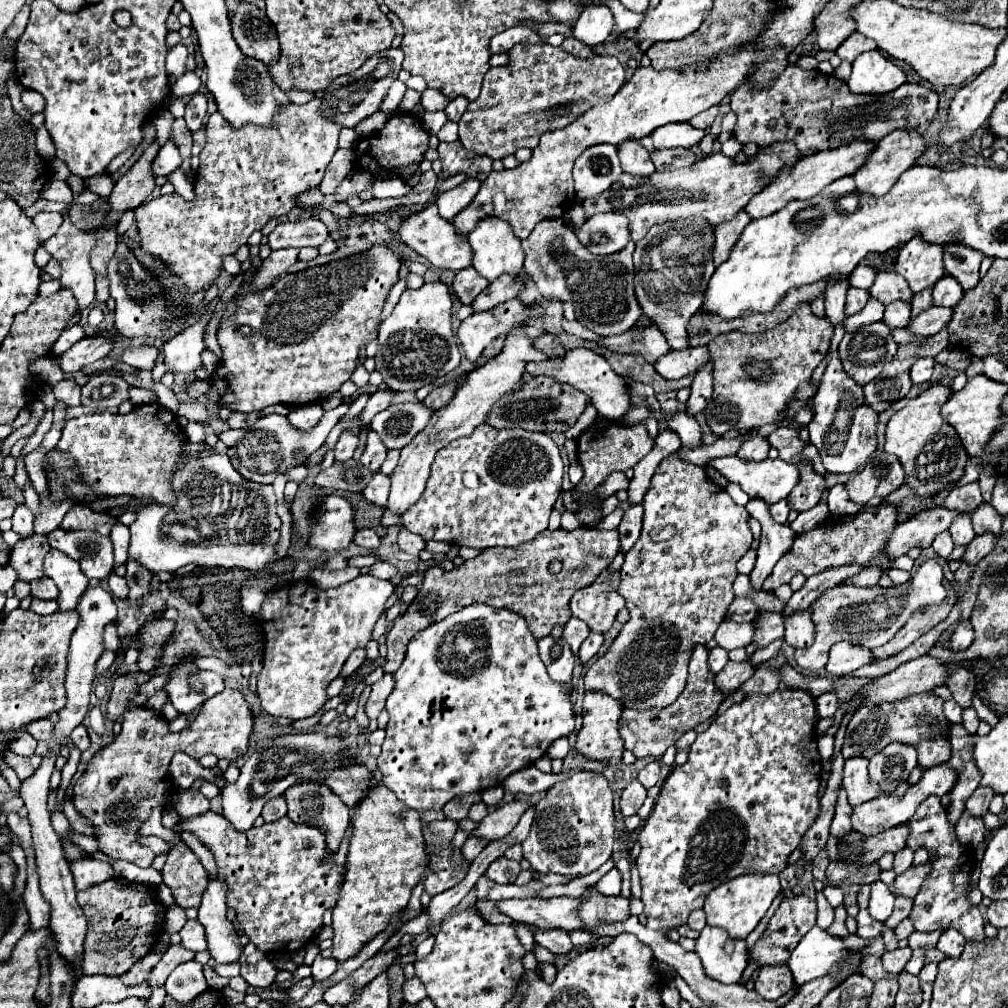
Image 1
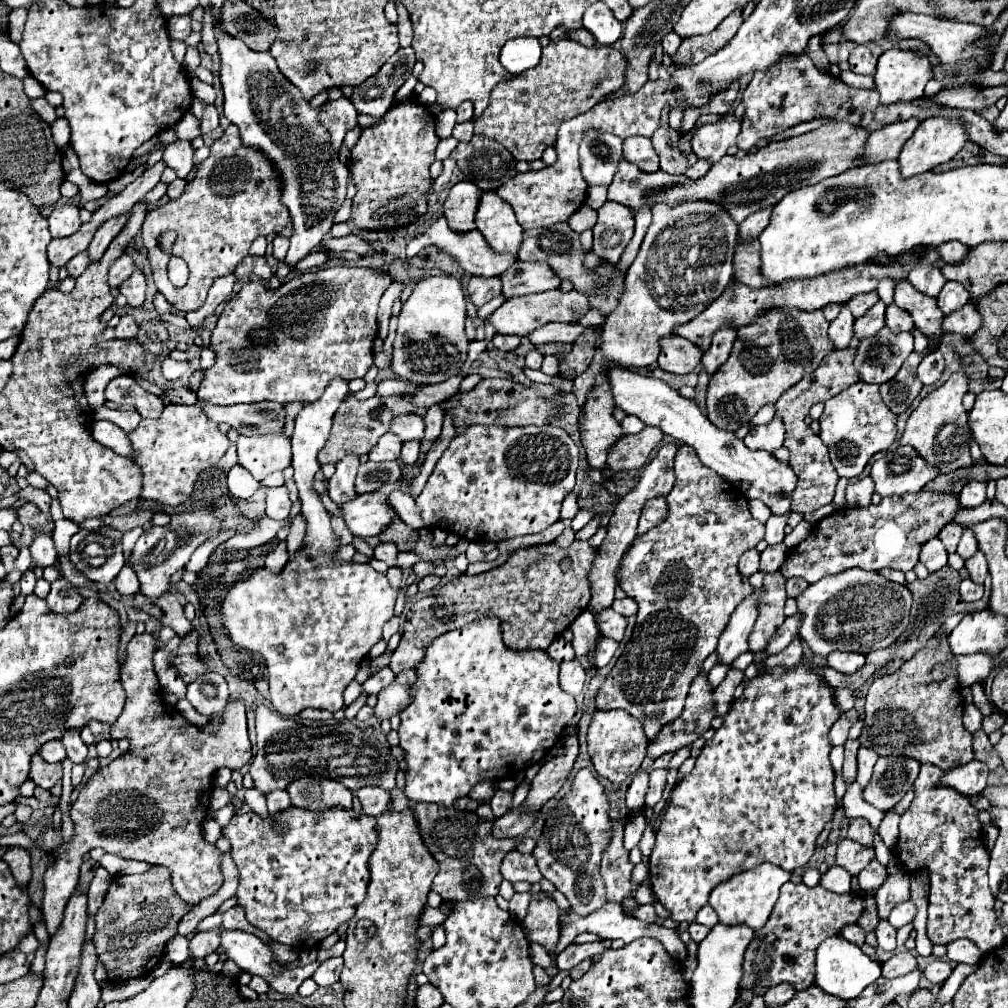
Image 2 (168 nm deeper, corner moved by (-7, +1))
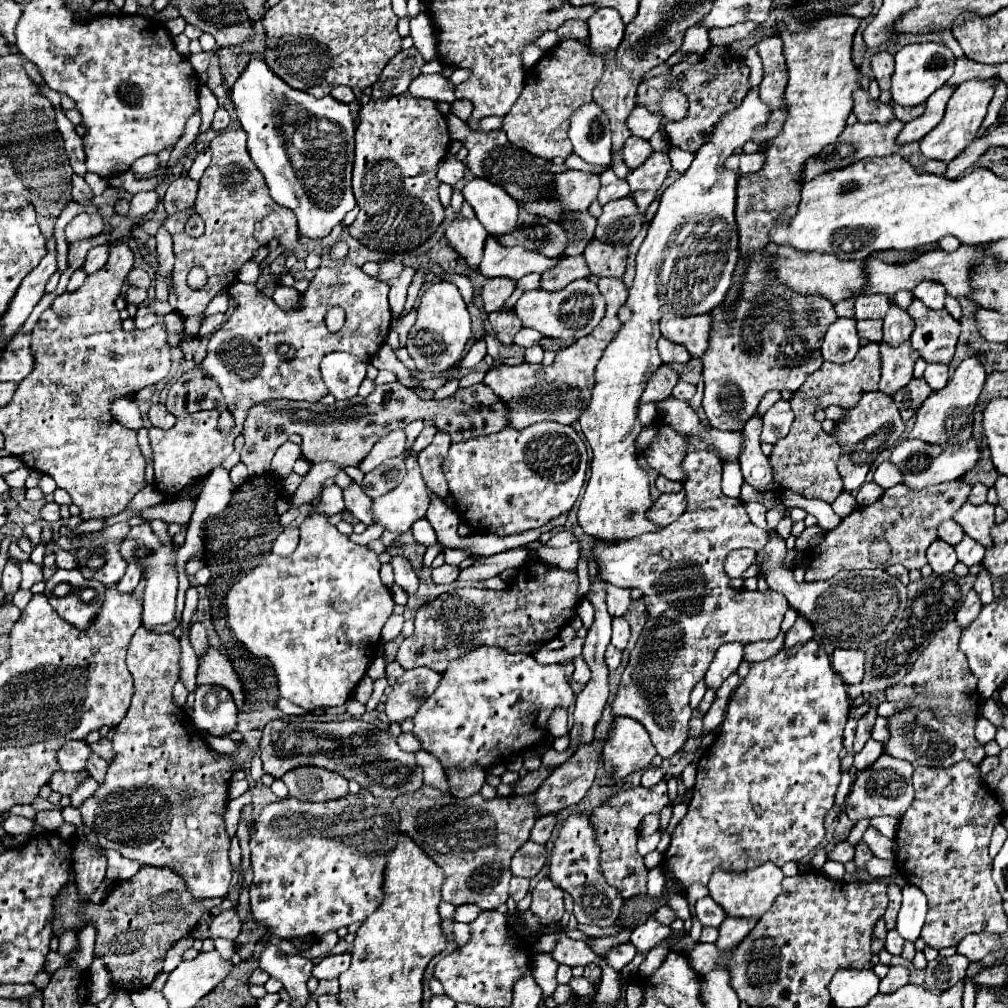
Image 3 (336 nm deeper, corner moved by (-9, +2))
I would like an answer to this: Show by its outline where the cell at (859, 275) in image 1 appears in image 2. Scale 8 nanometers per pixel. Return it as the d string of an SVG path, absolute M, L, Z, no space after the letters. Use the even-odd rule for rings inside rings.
M884 278L884 280L880 280L880 284L878 284L878 296L880 296L880 300L886 304L886 306L890 306L892 302L894 302L894 282L890 280L890 278Z

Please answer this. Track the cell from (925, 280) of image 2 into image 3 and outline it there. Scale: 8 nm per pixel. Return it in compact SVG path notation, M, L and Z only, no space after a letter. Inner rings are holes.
M922 281L914 291L914 297L920 299L926 307L930 309L942 309L944 307L944 299L946 299L946 291L942 283L936 281Z

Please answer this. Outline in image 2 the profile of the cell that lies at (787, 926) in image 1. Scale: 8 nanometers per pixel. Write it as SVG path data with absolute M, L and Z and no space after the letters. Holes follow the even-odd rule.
M786 882L782 886L778 904L774 906L770 920L762 926L762 930L754 932L754 938L744 954L740 988L772 988L776 984L790 984L796 992L802 992L814 986L814 956L816 956L818 944L822 944L826 936L838 936L846 924L856 924L862 912L864 912L864 896L856 896L852 892L834 894L822 886L808 888L806 884Z

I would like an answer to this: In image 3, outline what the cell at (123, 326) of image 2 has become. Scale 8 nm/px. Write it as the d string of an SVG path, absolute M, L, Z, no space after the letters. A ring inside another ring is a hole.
M138 307L136 315L134 315L134 325L136 325L136 329L148 329L148 327L152 327L156 321L158 321L158 317L156 317L156 313L152 313L152 309L148 309L148 307Z

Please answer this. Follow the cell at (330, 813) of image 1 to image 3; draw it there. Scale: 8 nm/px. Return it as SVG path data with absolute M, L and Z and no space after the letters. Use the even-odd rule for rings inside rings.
M296 767L282 777L290 797L298 801L330 801L348 795L348 781L320 767Z

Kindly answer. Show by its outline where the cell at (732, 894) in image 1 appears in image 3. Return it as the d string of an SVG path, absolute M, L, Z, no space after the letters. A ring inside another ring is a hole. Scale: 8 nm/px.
M764 863L762 867L756 867L746 873L726 873L722 869L716 869L710 877L708 891L710 897L726 911L728 917L746 917L746 919L760 919L774 899L782 893L782 879L784 873L774 863Z

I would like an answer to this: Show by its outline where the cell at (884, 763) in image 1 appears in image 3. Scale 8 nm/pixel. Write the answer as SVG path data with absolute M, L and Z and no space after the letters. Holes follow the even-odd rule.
M880 755L880 759L872 767L868 767L868 771L860 771L844 805L844 811L850 817L850 821L858 821L862 817L880 817L880 815L892 815L900 819L914 799L912 771L914 767L908 761L894 759L890 755Z

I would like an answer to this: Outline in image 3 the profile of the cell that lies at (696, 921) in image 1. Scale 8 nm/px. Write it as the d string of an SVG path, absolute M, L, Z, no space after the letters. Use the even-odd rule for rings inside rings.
M702 897L696 901L696 917L702 925L720 927L720 923L726 919L726 913L712 897Z

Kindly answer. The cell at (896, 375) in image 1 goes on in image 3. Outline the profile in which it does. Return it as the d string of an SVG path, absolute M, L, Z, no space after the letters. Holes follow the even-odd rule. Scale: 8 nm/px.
M912 379L906 387L902 387L900 391L896 391L892 395L896 407L900 409L900 415L904 421L908 421L916 411L918 407L922 405L922 401L932 393L930 385L924 381L924 379Z

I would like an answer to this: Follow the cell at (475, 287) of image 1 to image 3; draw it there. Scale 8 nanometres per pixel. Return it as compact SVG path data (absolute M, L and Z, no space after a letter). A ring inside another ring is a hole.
M496 277L496 279L488 279L486 285L482 287L482 305L486 313L492 311L500 311L504 301L512 295L516 281L506 279L506 277Z

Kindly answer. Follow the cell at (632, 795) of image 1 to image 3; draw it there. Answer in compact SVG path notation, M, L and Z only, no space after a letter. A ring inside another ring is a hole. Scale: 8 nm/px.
M646 769L644 775L642 775L640 785L642 785L642 787L654 787L662 777L664 777L664 773L660 773L658 769Z

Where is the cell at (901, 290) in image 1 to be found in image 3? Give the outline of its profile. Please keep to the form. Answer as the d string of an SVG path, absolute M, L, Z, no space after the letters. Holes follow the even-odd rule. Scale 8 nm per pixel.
M914 299L906 311L916 323L910 337L912 347L928 363L950 363L960 335L960 323L944 309L934 311L924 307L920 299Z

